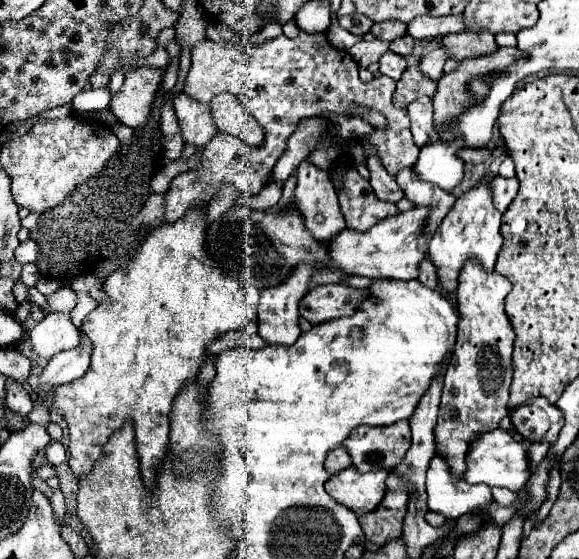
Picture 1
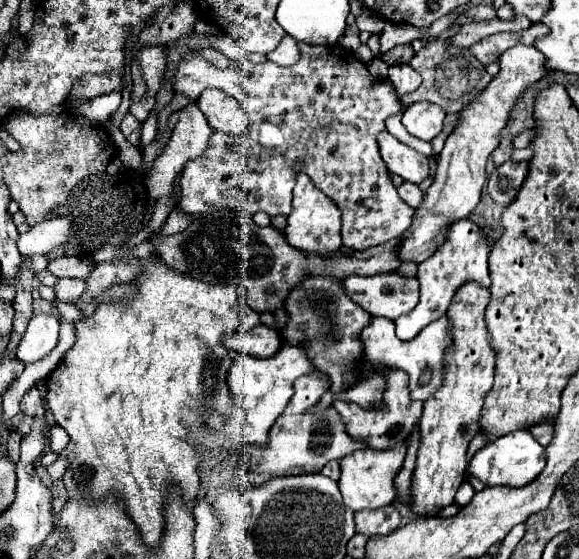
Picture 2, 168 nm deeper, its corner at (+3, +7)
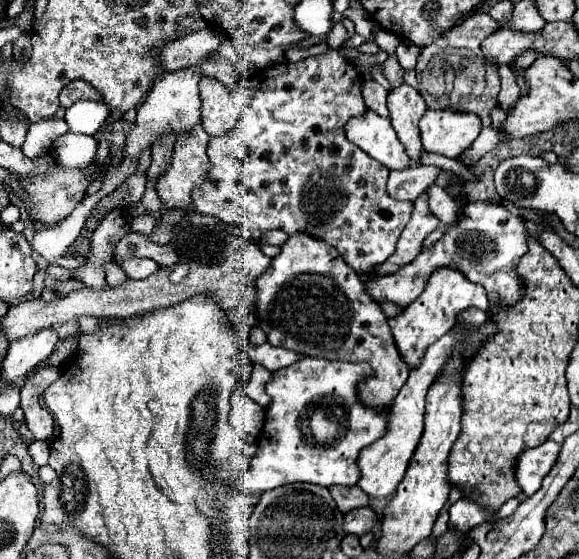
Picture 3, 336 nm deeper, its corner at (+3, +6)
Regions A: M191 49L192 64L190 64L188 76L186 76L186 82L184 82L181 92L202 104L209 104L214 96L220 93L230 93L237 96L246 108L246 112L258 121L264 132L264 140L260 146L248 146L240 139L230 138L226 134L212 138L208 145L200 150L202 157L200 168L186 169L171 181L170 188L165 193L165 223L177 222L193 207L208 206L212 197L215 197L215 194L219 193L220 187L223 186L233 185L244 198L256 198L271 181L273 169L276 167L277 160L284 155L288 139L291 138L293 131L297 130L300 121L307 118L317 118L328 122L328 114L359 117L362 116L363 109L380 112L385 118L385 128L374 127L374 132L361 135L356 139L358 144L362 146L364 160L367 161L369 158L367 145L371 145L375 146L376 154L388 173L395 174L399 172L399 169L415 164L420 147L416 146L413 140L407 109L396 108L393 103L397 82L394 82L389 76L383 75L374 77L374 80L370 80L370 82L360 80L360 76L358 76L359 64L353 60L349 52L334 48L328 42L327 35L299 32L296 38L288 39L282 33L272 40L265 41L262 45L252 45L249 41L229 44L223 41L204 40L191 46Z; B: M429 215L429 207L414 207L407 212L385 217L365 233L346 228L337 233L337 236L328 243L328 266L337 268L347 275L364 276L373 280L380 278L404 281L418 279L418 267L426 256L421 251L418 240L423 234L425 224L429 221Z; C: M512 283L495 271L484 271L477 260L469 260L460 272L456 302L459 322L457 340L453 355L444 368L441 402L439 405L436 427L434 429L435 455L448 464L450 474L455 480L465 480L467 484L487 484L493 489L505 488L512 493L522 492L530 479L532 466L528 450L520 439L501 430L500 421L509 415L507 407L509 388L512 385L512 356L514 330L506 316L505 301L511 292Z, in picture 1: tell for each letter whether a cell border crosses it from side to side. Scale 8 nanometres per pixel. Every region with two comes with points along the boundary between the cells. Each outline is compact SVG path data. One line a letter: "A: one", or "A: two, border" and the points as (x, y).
A: one
B: one
C: two, border (499, 427), (485, 431), (470, 444), (465, 455), (466, 469), (463, 478)

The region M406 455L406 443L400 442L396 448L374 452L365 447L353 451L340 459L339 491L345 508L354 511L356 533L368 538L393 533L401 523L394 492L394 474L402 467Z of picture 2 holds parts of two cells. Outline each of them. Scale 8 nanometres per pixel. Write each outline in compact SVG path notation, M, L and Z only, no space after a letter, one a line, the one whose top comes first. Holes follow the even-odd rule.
M400 442L396 448L374 452L365 447L353 451L340 459L339 491L345 508L364 511L385 507L395 500L394 474L402 467L406 455L406 443Z
M392 502L379 509L354 512L356 533L368 538L393 533L401 523L401 515L396 503Z

